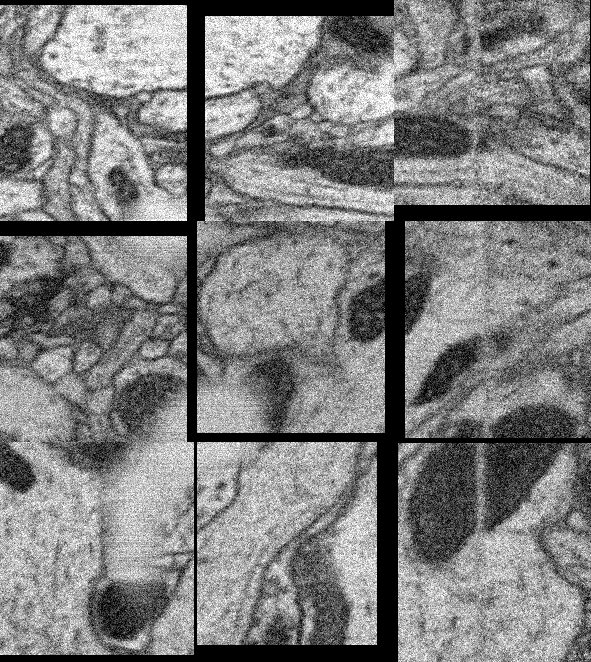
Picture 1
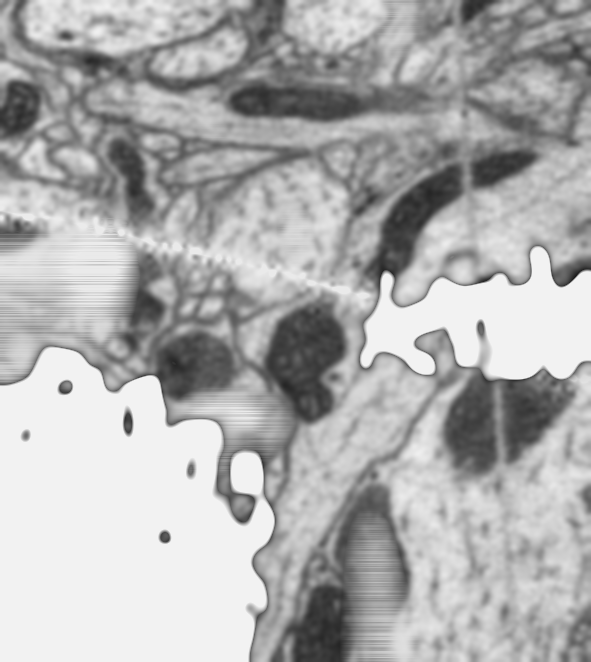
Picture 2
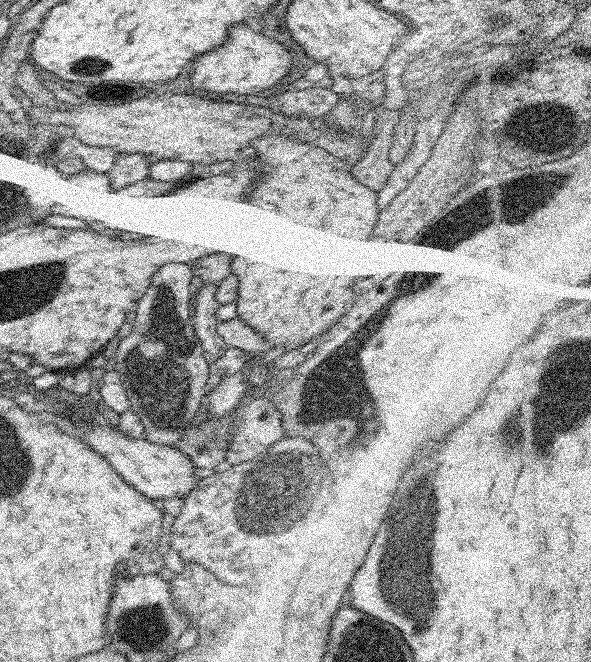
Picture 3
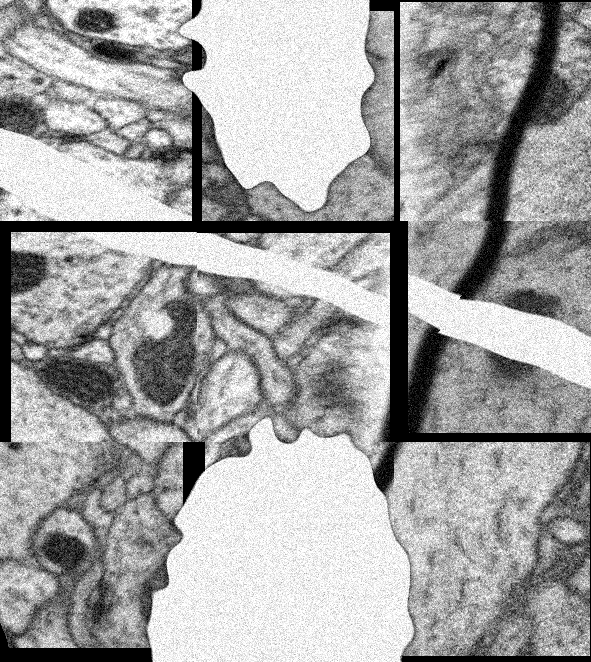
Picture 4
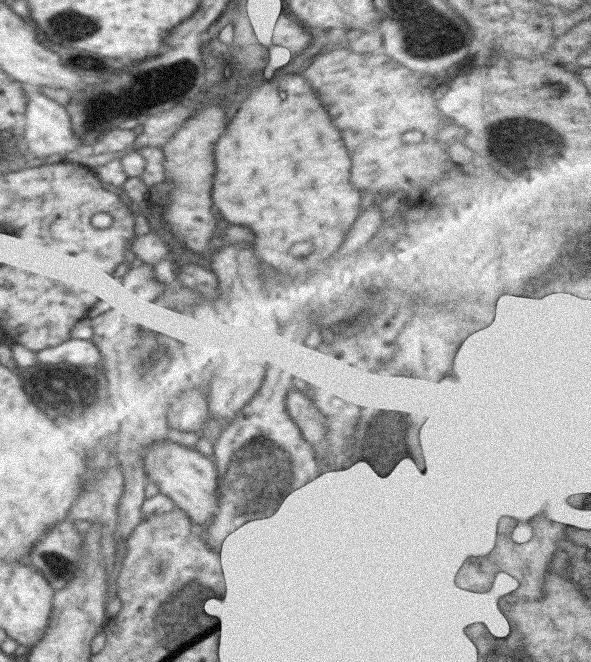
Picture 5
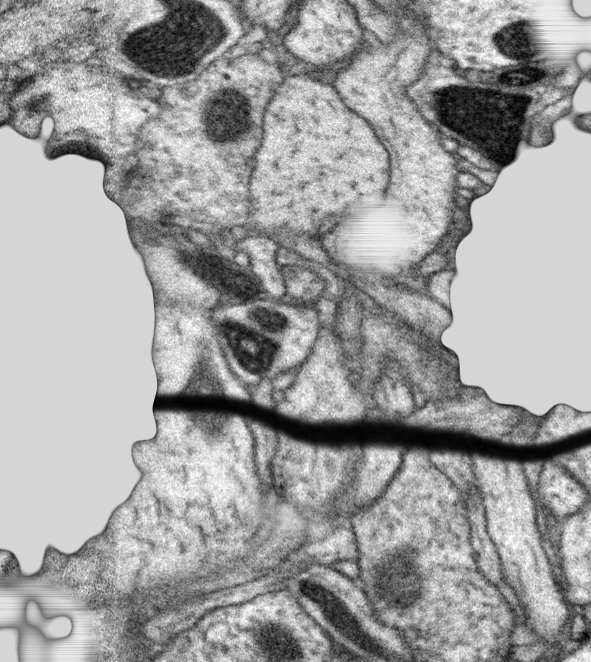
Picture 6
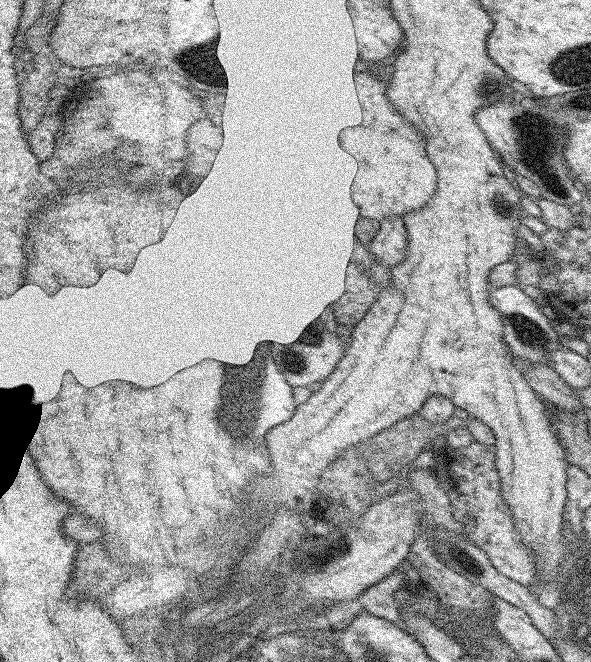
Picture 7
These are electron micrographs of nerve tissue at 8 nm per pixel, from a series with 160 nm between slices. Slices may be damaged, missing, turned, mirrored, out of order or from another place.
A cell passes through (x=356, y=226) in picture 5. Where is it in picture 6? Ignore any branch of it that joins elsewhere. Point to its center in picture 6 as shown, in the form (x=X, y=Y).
(x=261, y=251)

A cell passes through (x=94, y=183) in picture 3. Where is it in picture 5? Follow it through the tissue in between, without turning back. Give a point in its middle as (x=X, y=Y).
(x=49, y=130)

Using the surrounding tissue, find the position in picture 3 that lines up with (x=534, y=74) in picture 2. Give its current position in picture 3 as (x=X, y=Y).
(x=562, y=90)

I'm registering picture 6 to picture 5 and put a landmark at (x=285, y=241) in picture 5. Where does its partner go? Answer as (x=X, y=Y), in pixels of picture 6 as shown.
(x=308, y=245)

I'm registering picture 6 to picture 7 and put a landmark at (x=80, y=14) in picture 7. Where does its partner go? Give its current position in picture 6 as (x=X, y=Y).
(x=25, y=2)

